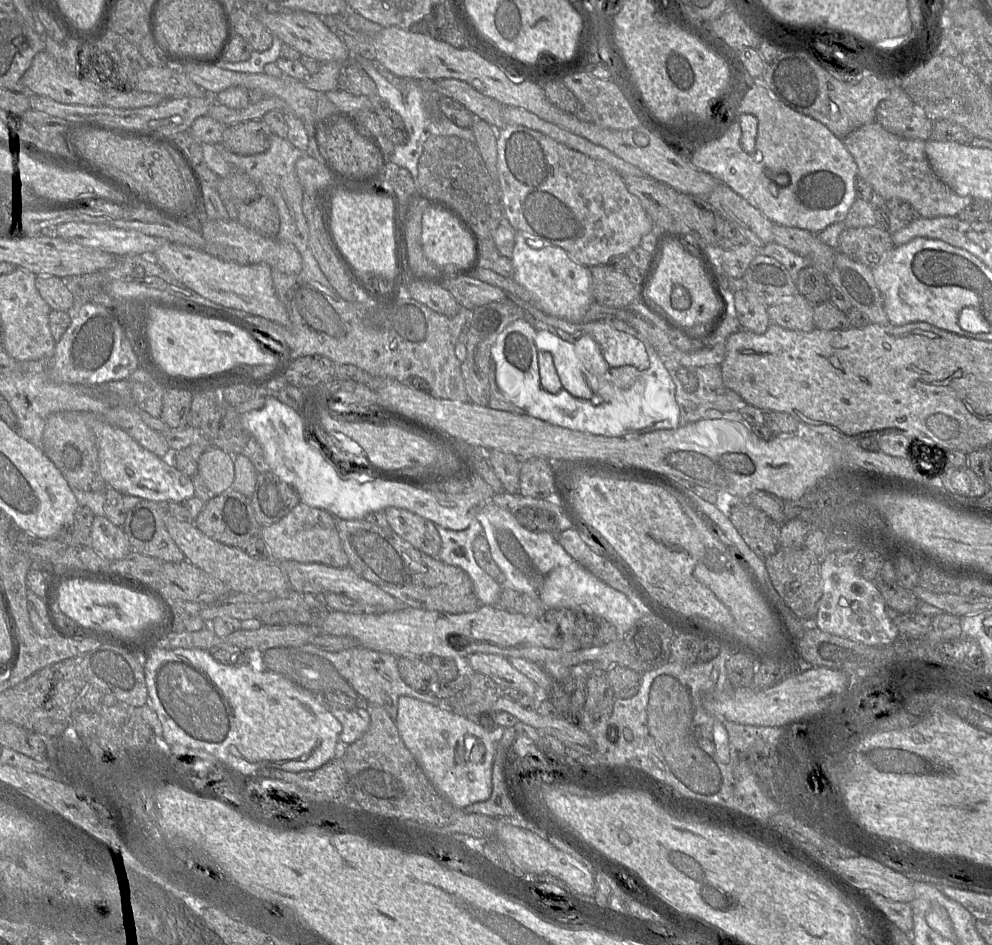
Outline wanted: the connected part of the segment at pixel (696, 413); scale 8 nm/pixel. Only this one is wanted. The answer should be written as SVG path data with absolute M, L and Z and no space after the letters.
M704 366L695 369L699 380L696 393L688 393L681 381L675 378L676 401L681 412L680 426L702 419L719 419L726 412L739 412L747 403L724 385L721 366Z

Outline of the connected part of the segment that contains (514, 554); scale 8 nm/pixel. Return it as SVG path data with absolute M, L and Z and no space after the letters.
M489 501L476 514L477 520L484 529L484 535L489 543L490 552L501 571L506 577L506 585L512 586L530 597L538 599L546 609L571 608L580 610L588 616L604 618L613 623L621 634L626 633L643 614L640 613L629 598L622 592L610 587L589 570L583 567L566 550L559 541L549 532L534 532L523 527L510 511L498 507Z

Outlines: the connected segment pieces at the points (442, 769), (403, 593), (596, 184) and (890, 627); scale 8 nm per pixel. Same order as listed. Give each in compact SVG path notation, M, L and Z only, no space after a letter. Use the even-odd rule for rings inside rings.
M401 696L395 724L399 735L431 784L454 808L464 808L487 800L492 792L492 766L497 751L499 732L505 727L489 725L483 720L454 712L445 704L433 706L418 699Z
M336 519L336 527L348 557L348 567L396 598L403 606L451 614L473 612L481 606L473 582L463 569L416 549L390 527L381 528L365 519Z
M507 124L504 128L497 131L497 172L500 199L504 207L505 217L515 230L528 232L532 236L543 240L545 243L561 247L568 252L575 261L588 268L606 265L609 259L614 256L628 255L633 249L640 246L642 237L652 230L653 222L647 215L638 197L628 191L623 177L606 163L570 149L551 137L525 126Z
M820 564L822 596L810 625L823 632L866 645L887 645L897 640L899 630L892 621L885 600L875 582L863 578L852 565Z

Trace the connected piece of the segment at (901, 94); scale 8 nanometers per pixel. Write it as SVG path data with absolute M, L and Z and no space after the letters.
M900 84L878 104L875 121L893 134L923 141L930 139L933 128L933 120L923 114Z

